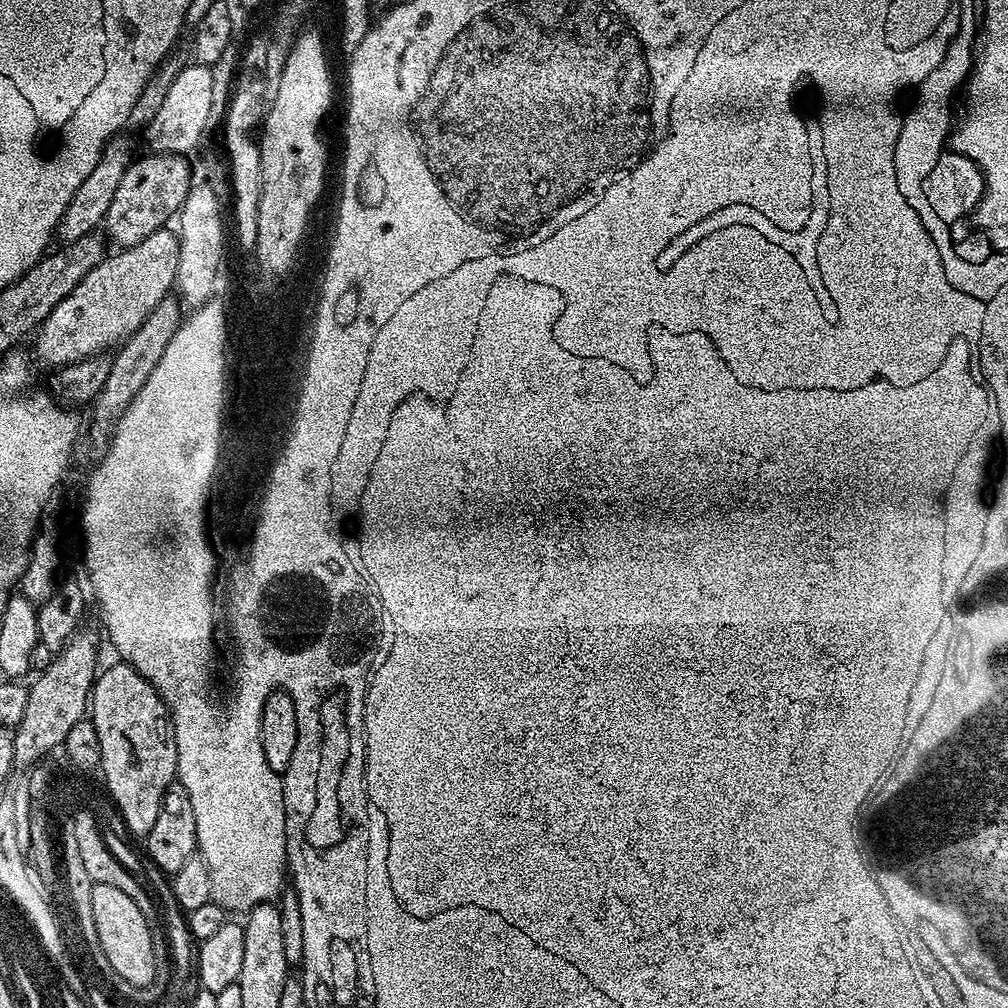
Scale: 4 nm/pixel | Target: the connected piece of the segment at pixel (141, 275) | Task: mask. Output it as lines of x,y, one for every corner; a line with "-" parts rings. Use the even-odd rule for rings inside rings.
168,226
158,228
137,245
120,248
117,256
105,255
104,261
94,266
94,270
50,310
35,333
36,352
46,363
67,366
88,356
107,353
123,344
146,322
150,310
154,310
176,284
180,238
170,229

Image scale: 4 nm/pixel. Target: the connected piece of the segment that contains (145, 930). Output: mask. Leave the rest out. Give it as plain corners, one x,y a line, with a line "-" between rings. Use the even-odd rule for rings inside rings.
94,884
90,907
94,909
94,926
102,946
103,963
112,967
118,979
133,984
137,990
147,988
156,973
156,963
154,942
150,942
150,926
146,926
142,910
138,910
137,904
125,892
105,884

